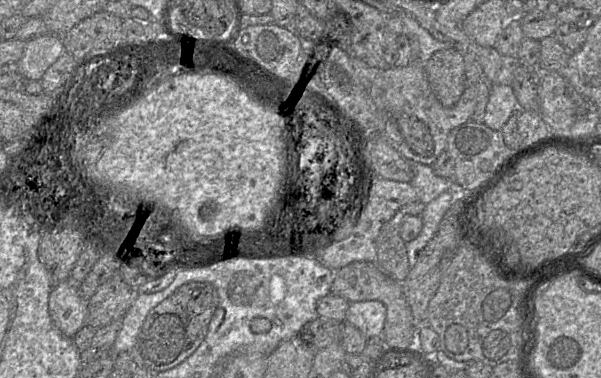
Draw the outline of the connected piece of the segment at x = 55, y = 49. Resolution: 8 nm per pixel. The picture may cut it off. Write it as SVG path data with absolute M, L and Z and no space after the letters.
M52 33L27 41L22 57L17 62L22 77L40 81L46 70L63 52L62 38Z

